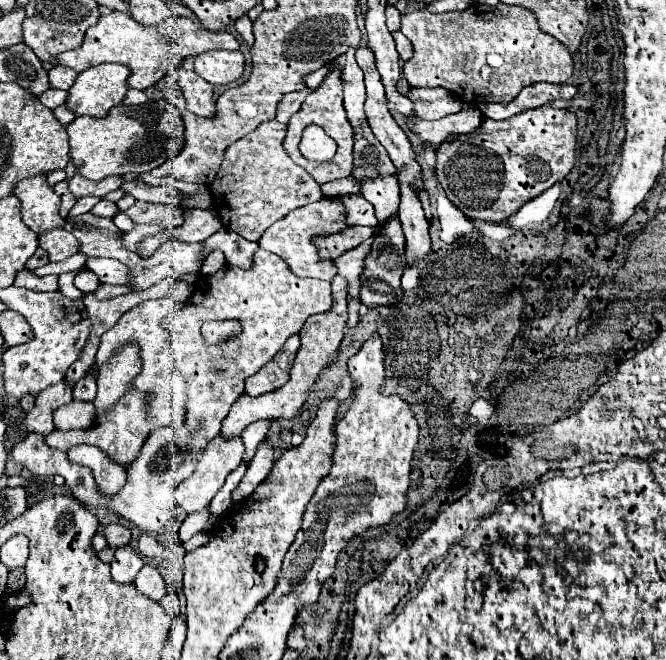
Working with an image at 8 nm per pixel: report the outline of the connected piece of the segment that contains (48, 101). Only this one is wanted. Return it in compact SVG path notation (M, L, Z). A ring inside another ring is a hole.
M49 88L47 92L43 92L39 96L41 103L52 110L61 106L65 102L65 98L67 98L67 92L65 90L53 90L53 88Z

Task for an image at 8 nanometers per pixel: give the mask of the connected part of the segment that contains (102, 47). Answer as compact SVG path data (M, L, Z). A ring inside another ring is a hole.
M111 12L111 14L103 14L97 20L97 24L87 28L85 40L79 48L59 54L57 64L67 66L75 72L83 72L83 70L103 64L103 62L123 64L131 70L131 74L127 78L127 86L145 90L145 88L153 86L159 78L163 78L179 62L183 62L187 56L197 56L201 52L219 50L219 48L239 50L239 42L229 32L209 32L199 22L177 16L177 14L173 14L169 20L165 20L159 26L147 28L143 24L137 24L129 14Z

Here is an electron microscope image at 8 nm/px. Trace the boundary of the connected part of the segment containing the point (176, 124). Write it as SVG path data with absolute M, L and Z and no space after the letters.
M167 100L147 102L143 106L119 104L113 106L105 118L77 116L65 130L71 148L71 162L75 170L89 180L101 180L109 174L123 176L125 172L151 172L169 160L169 156L175 156L183 144L181 112Z

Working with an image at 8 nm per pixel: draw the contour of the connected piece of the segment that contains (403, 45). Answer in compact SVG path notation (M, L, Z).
M397 30L397 32L393 32L393 40L395 40L395 44L397 44L397 52L399 52L399 56L403 58L403 60L409 60L411 58L411 50L409 50L409 40Z

